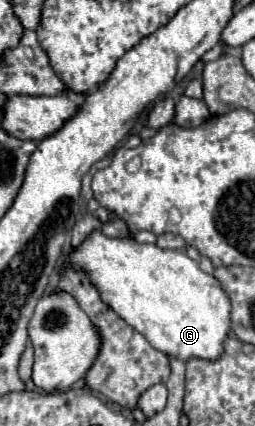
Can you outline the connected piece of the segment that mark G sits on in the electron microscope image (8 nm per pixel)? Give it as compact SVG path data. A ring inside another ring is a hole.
M94 231L78 249L70 251L68 261L74 269L82 269L90 275L102 295L102 301L110 305L128 325L142 333L154 349L184 363L192 357L216 361L224 353L224 341L232 335L230 299L226 297L220 281L214 275L204 273L186 253L160 249L158 245L138 245L132 237L110 239L100 231Z

